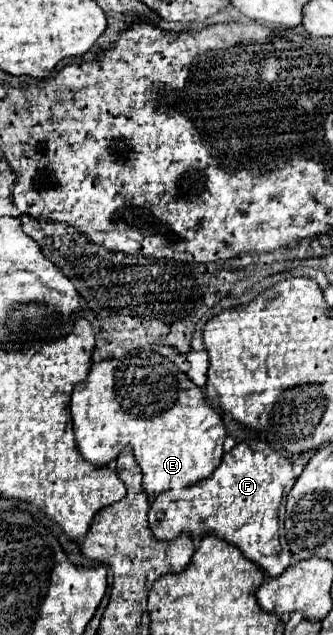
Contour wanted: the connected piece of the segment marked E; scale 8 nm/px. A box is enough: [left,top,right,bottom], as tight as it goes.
[71,348,227,500]

